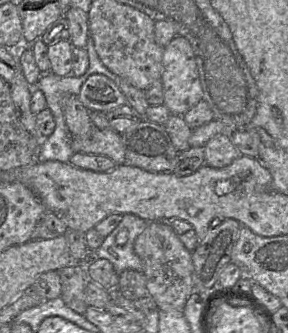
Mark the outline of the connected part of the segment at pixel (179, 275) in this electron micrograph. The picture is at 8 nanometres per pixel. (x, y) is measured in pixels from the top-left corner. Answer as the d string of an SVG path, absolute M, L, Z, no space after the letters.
M152 221L134 243L146 277L146 288L159 310L182 312L188 297L194 292L191 251L180 241L179 235L167 221Z

